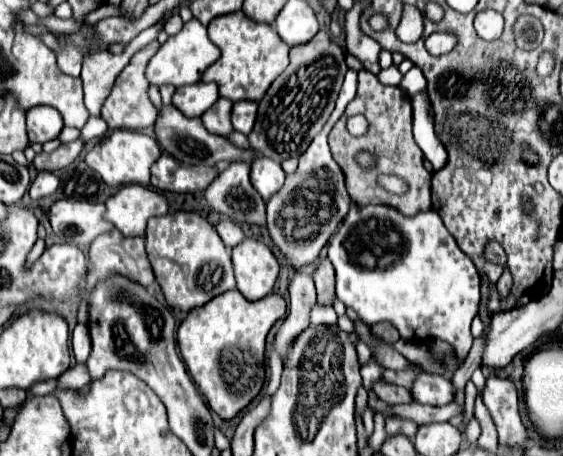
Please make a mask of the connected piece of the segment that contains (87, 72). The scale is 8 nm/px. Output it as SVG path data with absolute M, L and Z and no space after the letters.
M152 25L152 27L144 29L128 45L128 49L124 53L114 55L110 51L100 51L98 57L92 55L90 59L86 59L80 77L82 77L82 83L84 83L84 103L86 103L86 109L88 109L90 115L100 115L100 109L102 109L106 97L110 95L116 77L128 65L130 57L138 49L142 49L144 45L154 41L160 31L162 31L162 25Z

